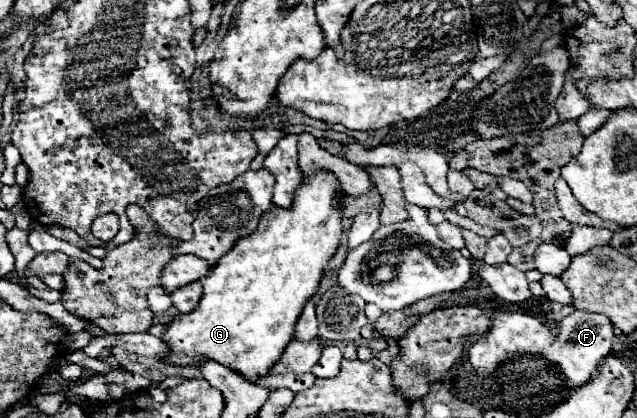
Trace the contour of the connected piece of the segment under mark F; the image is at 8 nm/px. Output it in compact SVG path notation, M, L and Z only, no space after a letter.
M574 310L570 316L566 316L562 324L558 324L558 334L554 334L536 316L518 314L518 312L500 312L494 318L492 328L486 334L482 334L482 338L470 340L470 362L474 370L478 372L478 376L490 376L498 368L500 362L504 362L506 358L518 352L544 356L562 370L568 382L568 388L574 390L586 384L592 378L598 364L610 354L614 336L616 334L614 334L612 320L604 314L596 314L588 310Z

